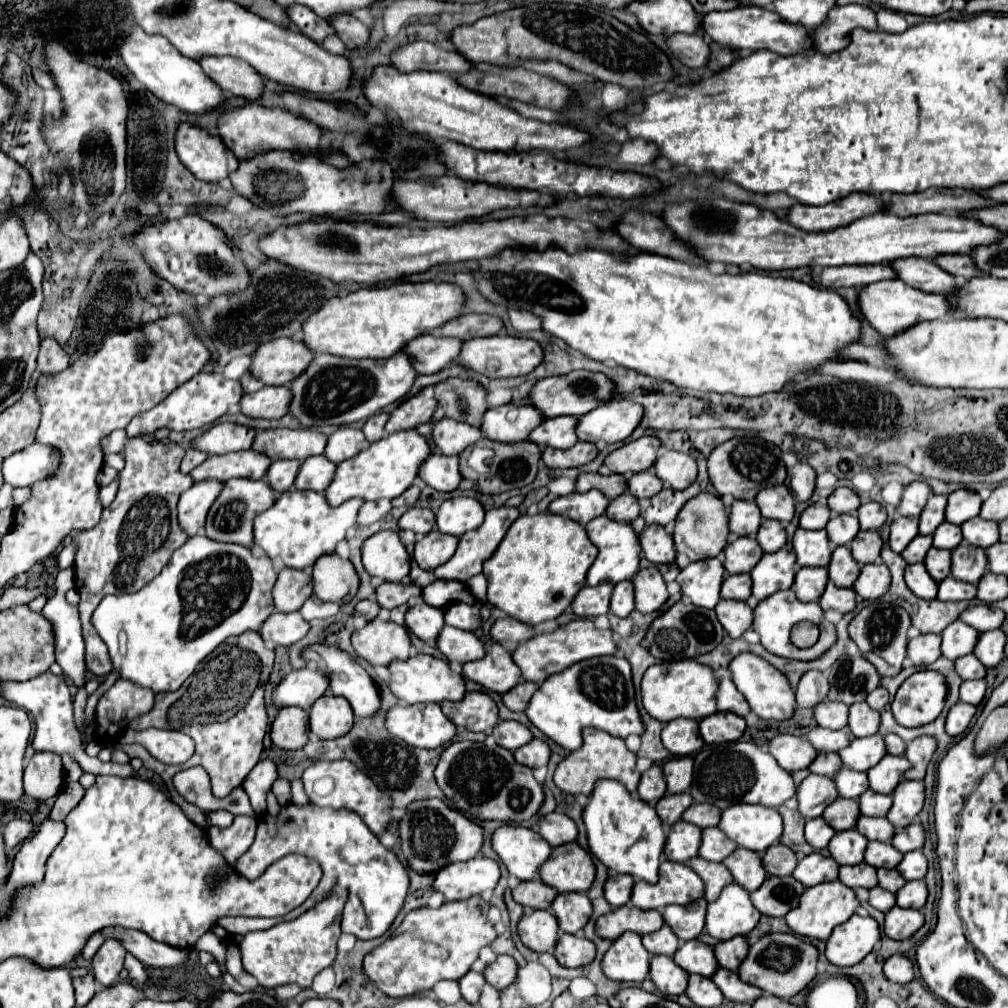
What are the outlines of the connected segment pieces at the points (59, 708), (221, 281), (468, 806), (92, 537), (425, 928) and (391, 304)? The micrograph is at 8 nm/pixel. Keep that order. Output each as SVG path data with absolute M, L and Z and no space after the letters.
M45 672L33 680L27 682L1 682L3 688L3 696L13 702L15 706L23 708L25 712L33 714L35 718L35 734L33 734L33 748L37 752L55 752L55 754L65 754L69 752L79 766L83 768L83 772L91 772L91 774L115 774L115 776L123 776L129 778L133 776L133 768L131 764L115 764L115 762L101 762L99 758L91 758L85 754L85 750L81 748L81 738L79 732L75 728L73 722L73 702L71 702L71 694L69 688L63 680L63 676L55 676L51 672Z
M183 216L155 224L149 230L137 234L133 242L143 250L145 260L155 270L155 274L165 278L177 290L215 298L223 294L237 294L251 284L251 274L241 258L241 250L231 246L219 226L213 226L201 216Z
M455 742L455 744L451 744L441 754L441 760L435 768L435 778L453 808L457 808L459 812L471 814L473 818L479 818L479 820L501 820L501 822L517 822L519 824L519 822L531 820L545 802L543 788L533 778L531 768L515 762L513 752L509 752L501 746L487 748L483 742Z
M125 438L121 452L125 454L125 468L119 472L119 490L117 490L115 500L111 502L111 506L103 508L103 516L95 528L81 532L79 536L73 538L79 546L77 556L75 556L75 588L81 596L79 616L81 616L83 638L85 638L85 662L87 662L87 670L97 676L109 674L113 670L107 646L91 624L91 614L97 608L97 604L107 594L141 590L145 584L149 584L163 570L163 566L169 562L171 554L189 540L187 532L183 532L183 528L179 526L179 520L177 520L177 500L179 500L181 492L185 492L187 488L193 486L193 478L187 474L181 474L181 470L179 470L179 464L185 456L185 448L179 444L173 444L173 442L169 442L169 444L153 442L151 444L151 442L145 442L143 438Z
M471 896L469 900L459 902L445 902L437 910L413 910L405 916L391 938L367 954L363 962L365 974L381 992L391 998L415 996L417 992L431 990L439 980L459 980L471 970L479 950L497 938L487 912L489 902L485 902L481 896Z
M395 282L391 286L371 286L349 292L341 298L331 298L325 302L317 314L313 314L303 326L303 342L313 352L327 352L345 358L391 358L407 346L417 336L437 332L443 324L463 314L465 292L449 282Z

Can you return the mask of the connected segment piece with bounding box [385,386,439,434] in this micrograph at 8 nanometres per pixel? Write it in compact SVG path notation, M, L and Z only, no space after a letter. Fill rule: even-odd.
M437 386L423 388L417 396L401 402L393 412L385 426L385 432L399 432L407 428L417 428L423 422L431 422L433 410L439 406L439 394L435 392Z

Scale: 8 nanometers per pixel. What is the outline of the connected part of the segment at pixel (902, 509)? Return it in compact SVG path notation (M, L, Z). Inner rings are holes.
M919 480L919 482L909 484L903 492L903 500L901 500L897 512L901 516L919 516L931 494L933 494L933 490L927 482Z

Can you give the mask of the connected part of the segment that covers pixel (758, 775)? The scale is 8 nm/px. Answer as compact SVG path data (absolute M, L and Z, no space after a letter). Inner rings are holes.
M737 740L737 742L729 742L729 744L703 746L703 750L695 754L695 778L693 778L693 784L691 784L691 790L689 790L689 794L693 796L695 802L709 802L709 804L715 804L721 810L725 810L733 804L739 804L739 802L777 808L785 800L789 800L791 796L795 796L795 792L797 792L797 786L795 786L791 774L787 770L783 770L769 752L765 752L763 748L759 748L753 742Z

